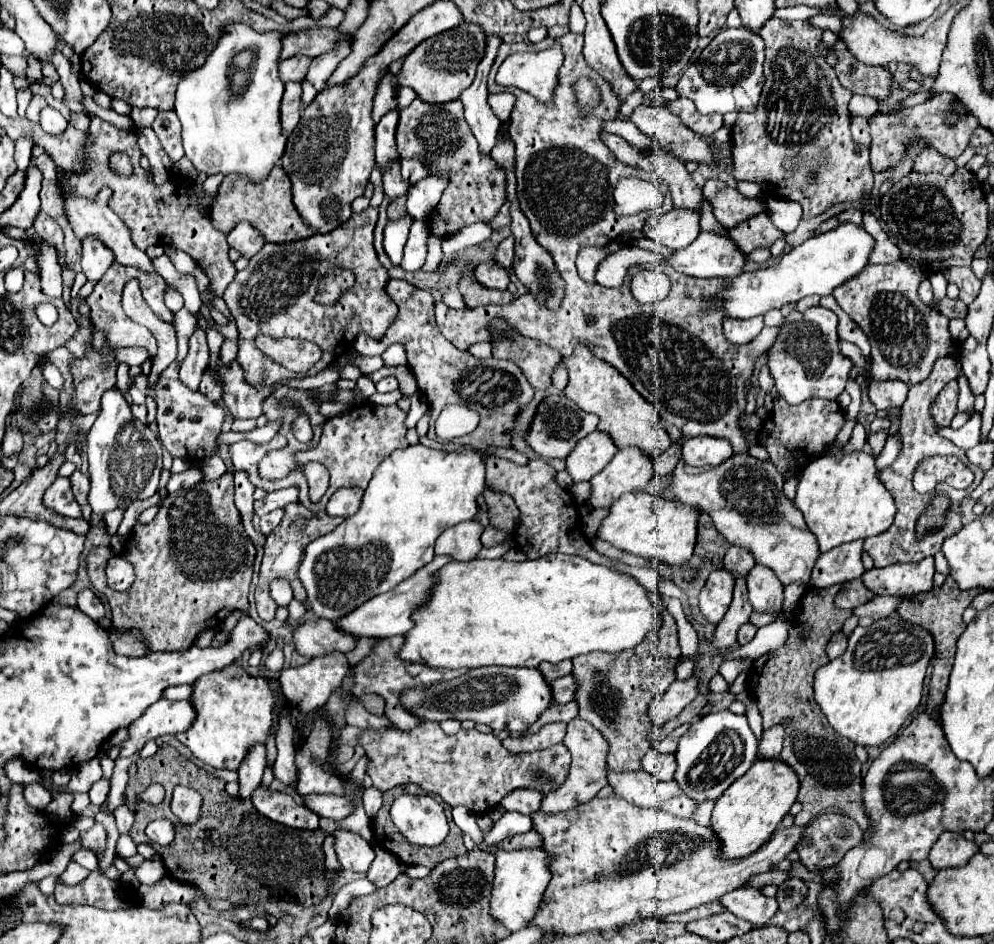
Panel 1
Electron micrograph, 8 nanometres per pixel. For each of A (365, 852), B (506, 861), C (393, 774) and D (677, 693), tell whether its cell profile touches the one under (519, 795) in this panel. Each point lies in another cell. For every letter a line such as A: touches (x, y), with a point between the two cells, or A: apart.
A: apart
B: apart
C: touches (520, 787)
D: apart

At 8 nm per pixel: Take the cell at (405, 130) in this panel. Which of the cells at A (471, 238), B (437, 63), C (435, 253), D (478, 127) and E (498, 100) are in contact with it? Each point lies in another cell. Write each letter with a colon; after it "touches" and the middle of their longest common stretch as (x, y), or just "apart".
A: touches (465, 226)
B: touches (436, 104)
C: touches (436, 234)
D: touches (471, 129)
E: apart

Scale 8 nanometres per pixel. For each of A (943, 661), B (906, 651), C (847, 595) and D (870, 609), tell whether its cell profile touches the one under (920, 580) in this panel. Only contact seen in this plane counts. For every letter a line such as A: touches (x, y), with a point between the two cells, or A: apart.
A: touches (918, 593)
B: apart
C: touches (867, 587)
D: touches (889, 595)

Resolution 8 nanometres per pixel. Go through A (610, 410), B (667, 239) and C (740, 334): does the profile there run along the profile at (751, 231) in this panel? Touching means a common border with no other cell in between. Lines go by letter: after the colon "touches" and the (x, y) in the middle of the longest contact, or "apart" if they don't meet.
A: apart
B: apart
C: apart

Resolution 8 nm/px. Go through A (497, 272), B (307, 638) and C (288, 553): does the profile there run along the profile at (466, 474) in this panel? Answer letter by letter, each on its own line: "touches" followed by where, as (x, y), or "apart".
A: apart
B: touches (326, 619)
C: touches (302, 557)

